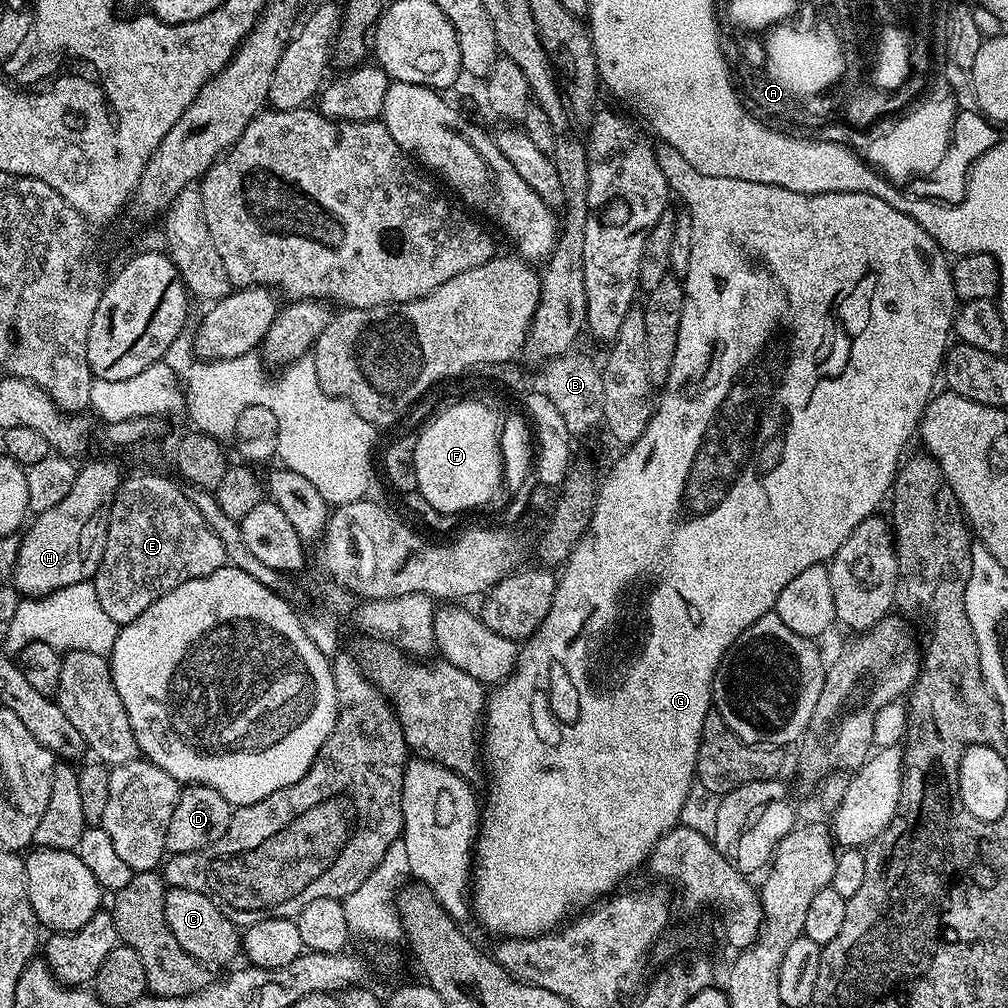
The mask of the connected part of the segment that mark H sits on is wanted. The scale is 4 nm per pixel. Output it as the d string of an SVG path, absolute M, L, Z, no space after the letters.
M96 460L86 465L84 468L82 466L77 471L74 486L70 488L70 493L66 494L65 498L62 499L61 502L58 502L57 506L52 506L50 510L39 512L35 515L35 518L33 519L35 521L31 524L26 534L23 534L21 537L19 552L17 554L17 562L13 572L12 584L20 595L23 597L43 597L50 593L54 593L59 589L64 589L66 586L89 581L95 577L97 568L101 562L102 554L105 550L106 530L108 529L108 506L112 504L114 497L116 497L116 492L120 488L121 483L122 475L120 476L120 470L114 463L108 460Z

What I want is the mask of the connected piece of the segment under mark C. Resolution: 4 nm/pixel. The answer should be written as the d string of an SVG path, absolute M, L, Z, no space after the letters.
M168 888L164 893L164 913L170 934L178 938L178 946L182 946L182 950L186 950L186 954L193 956L199 964L228 964L236 955L241 955L241 929L226 918L214 902L210 902L206 894L185 888Z

